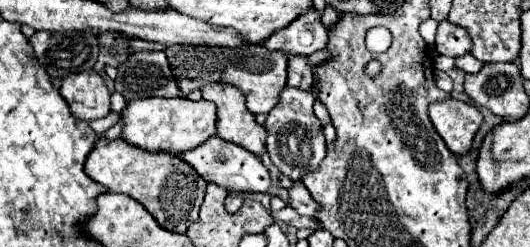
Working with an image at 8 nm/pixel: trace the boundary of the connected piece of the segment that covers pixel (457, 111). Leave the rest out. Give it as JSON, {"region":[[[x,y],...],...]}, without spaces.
{"region":[[[450,99],[444,103],[432,103],[428,115],[434,129],[452,153],[464,155],[470,151],[474,135],[482,125],[482,113],[476,107]]]}

